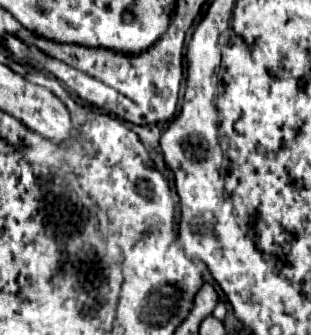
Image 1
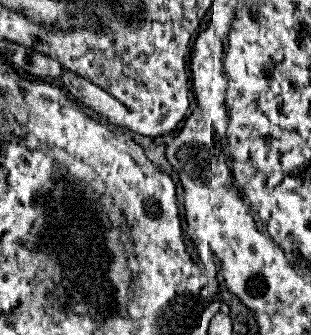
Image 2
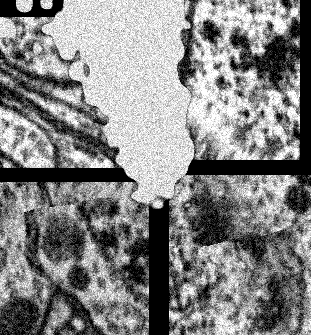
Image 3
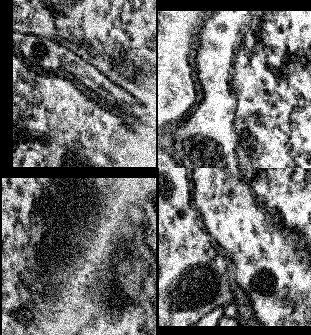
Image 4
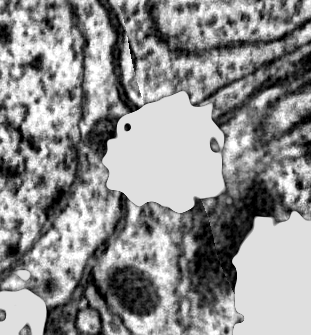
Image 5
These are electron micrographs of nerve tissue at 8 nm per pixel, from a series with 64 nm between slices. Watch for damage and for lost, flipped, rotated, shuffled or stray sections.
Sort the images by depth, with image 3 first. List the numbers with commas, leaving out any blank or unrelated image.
3, 1, 5, 2, 4

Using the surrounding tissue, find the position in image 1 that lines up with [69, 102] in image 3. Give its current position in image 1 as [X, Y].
[92, 78]

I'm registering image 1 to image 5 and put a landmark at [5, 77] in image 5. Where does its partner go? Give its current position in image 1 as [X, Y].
[299, 91]

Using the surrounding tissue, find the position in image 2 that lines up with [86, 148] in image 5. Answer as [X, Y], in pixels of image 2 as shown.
[218, 149]

